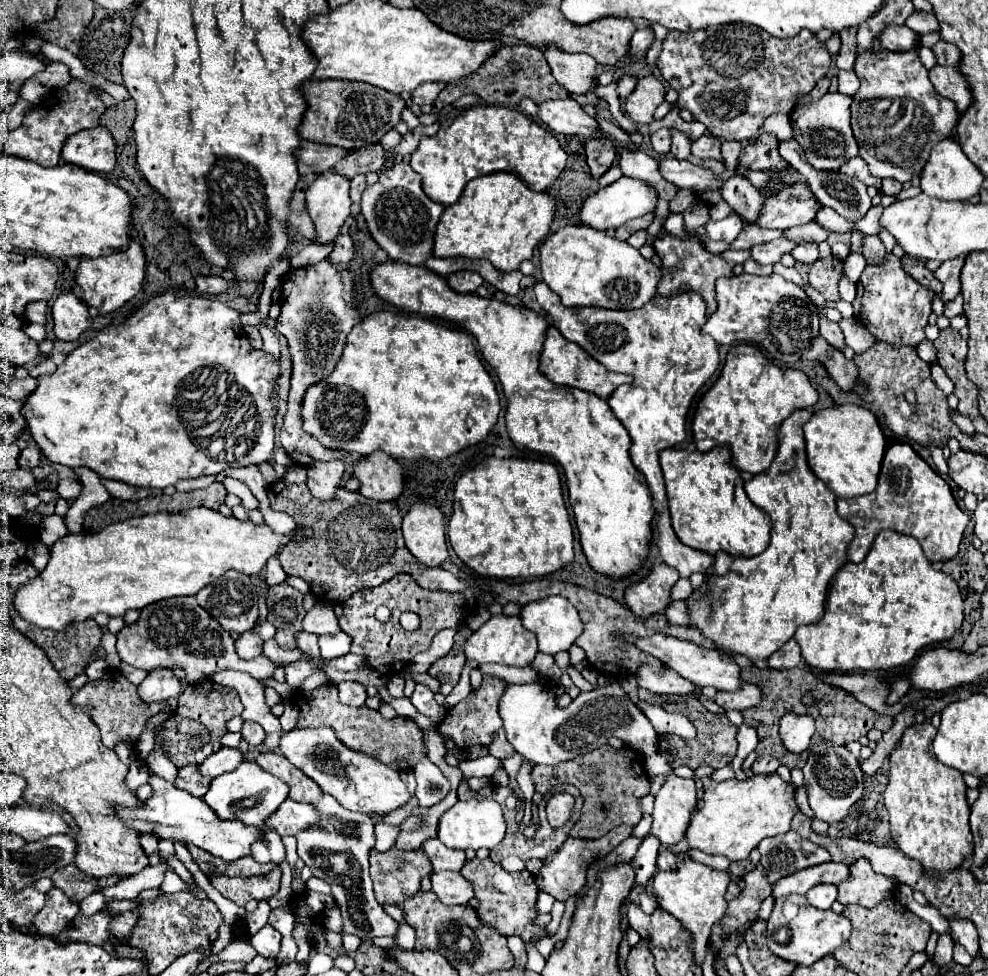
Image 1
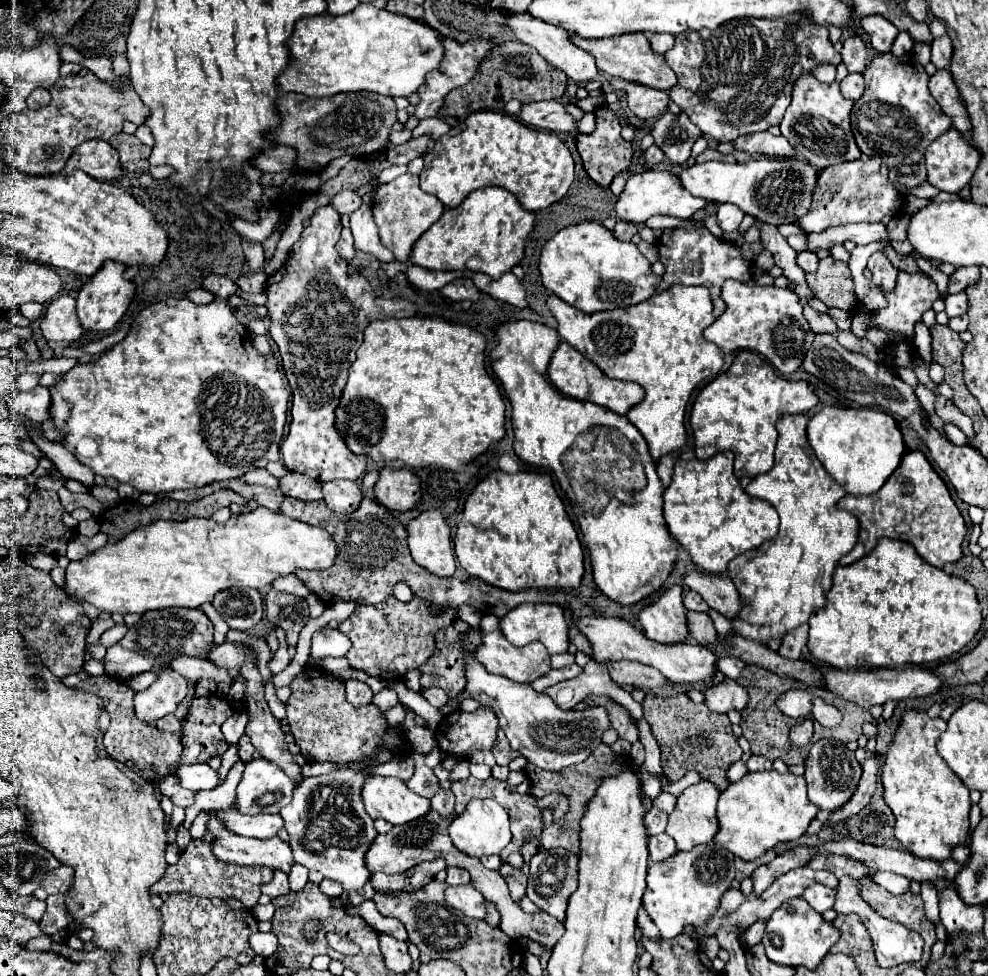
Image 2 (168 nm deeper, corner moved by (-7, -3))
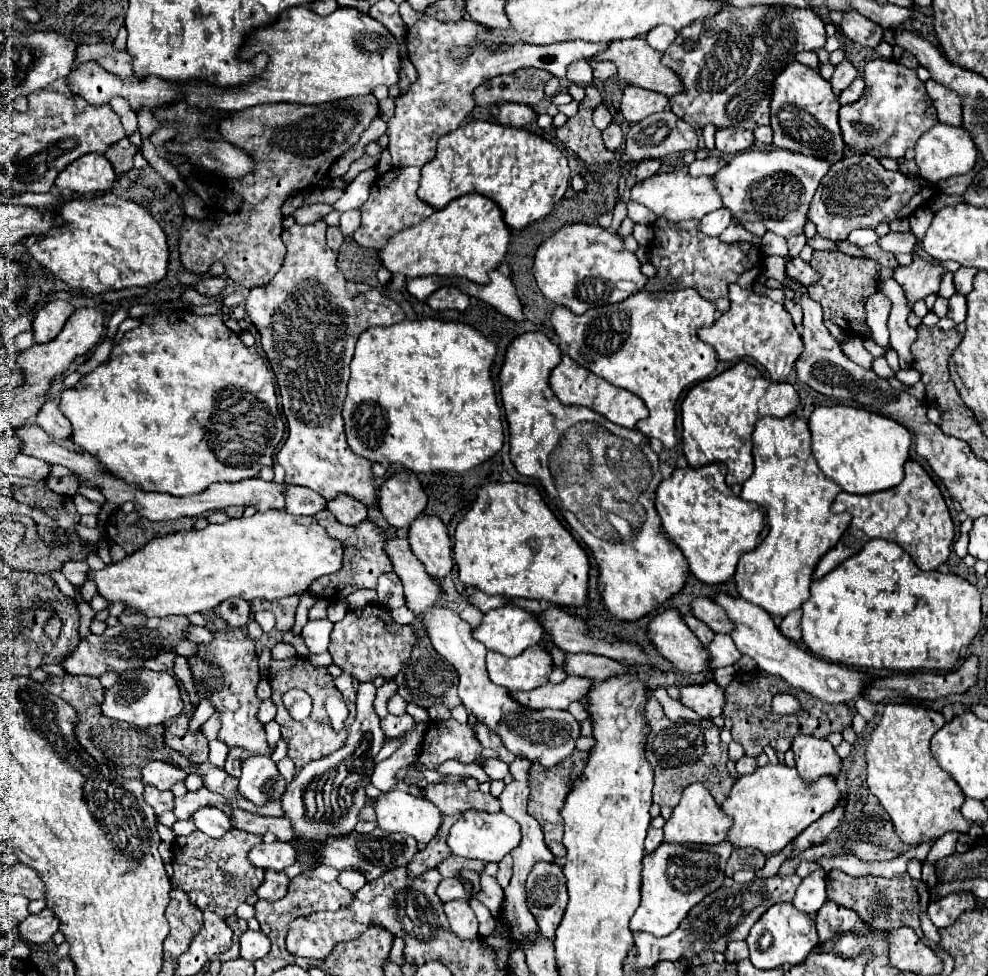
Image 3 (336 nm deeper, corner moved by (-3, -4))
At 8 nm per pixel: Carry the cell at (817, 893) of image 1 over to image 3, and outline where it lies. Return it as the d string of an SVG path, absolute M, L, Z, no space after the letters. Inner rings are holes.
M816 870L810 876L806 876L802 880L802 884L796 890L796 896L792 900L792 904L806 914L818 912L822 908L822 904L826 902L826 882L824 882L824 872Z

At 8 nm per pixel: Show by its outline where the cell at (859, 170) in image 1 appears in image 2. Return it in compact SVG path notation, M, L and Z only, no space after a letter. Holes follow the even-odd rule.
M862 155L856 161L832 165L820 171L818 181L814 185L812 203L806 215L798 219L798 225L806 233L824 231L832 225L860 223L860 221L882 221L884 217L894 217L900 213L902 195L896 191L892 181L888 179L888 167L880 157Z

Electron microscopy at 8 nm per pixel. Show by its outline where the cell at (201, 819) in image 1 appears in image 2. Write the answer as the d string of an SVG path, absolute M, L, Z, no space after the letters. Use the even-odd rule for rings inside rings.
M208 811L208 829L212 839L212 853L232 865L266 865L270 869L290 871L294 857L292 847L284 843L280 837L272 839L256 839L242 837L230 831L222 819L218 819L216 811Z

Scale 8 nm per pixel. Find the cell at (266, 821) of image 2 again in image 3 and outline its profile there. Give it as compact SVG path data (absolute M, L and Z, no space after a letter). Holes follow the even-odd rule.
M204 806L198 812L194 812L192 820L194 820L196 830L204 832L210 838L220 838L220 836L224 836L228 832L228 828L232 828L226 814L222 810L212 808L212 806Z

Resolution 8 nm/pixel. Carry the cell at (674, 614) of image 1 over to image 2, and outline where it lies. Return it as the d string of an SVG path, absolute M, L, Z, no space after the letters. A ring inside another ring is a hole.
M688 611L686 619L688 619L688 631L690 631L694 643L708 645L708 643L712 643L712 641L716 639L714 623L712 623L712 619L710 619L706 613Z

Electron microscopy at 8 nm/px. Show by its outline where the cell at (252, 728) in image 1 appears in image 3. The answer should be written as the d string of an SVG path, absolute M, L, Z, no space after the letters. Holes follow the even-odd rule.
M230 748L228 756L226 756L226 762L224 762L224 770L226 770L230 776L240 778L240 764L242 764L242 750Z

